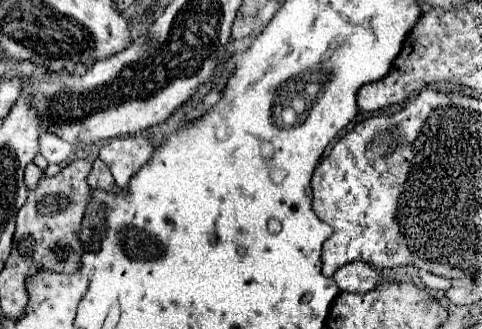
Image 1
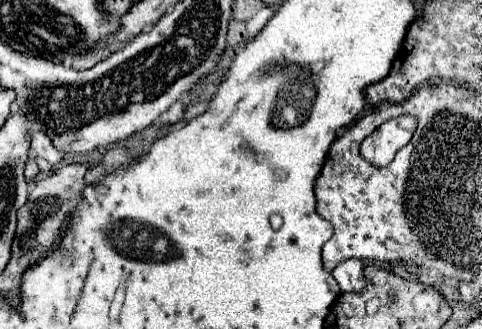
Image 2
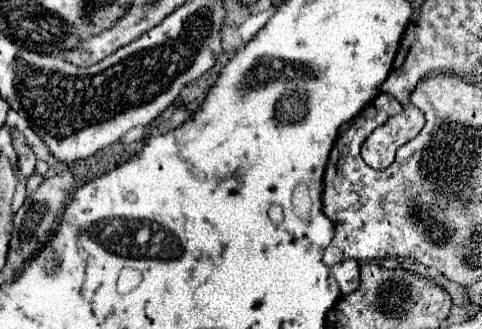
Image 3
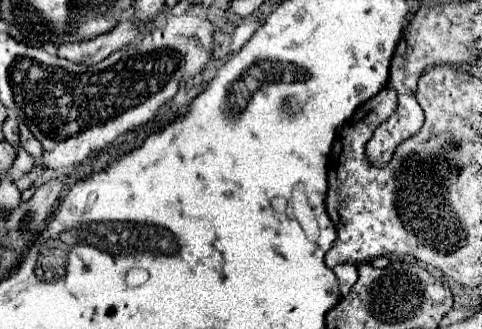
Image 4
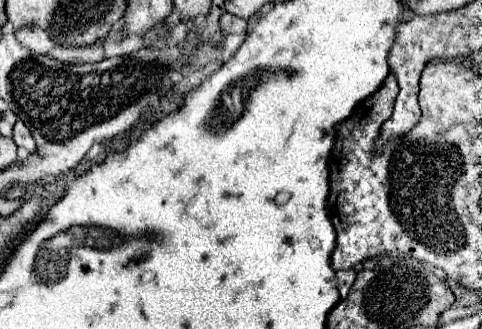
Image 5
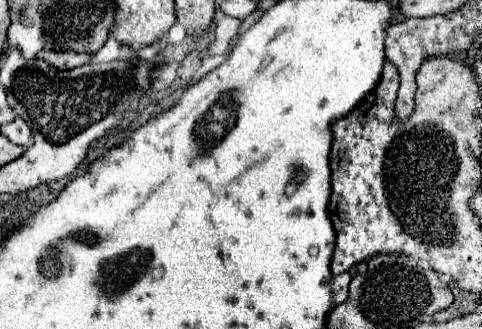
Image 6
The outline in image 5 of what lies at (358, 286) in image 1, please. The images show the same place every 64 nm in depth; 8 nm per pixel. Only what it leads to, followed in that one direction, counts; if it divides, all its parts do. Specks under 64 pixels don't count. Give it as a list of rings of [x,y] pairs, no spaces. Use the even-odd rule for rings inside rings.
[[[348,268],[348,270],[336,272],[336,276],[338,276],[338,292],[340,292],[342,298],[346,298],[348,296],[348,290],[350,290],[354,278],[356,278],[356,272],[352,268]]]

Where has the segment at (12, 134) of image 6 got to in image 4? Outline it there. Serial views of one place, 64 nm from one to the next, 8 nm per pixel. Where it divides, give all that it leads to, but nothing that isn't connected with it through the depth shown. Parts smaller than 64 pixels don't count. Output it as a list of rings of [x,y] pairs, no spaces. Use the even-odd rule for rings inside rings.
[[[20,124],[18,128],[20,128],[20,146],[22,146],[30,156],[40,158],[40,156],[42,156],[42,144],[32,136],[32,132],[30,132],[24,124]]]

